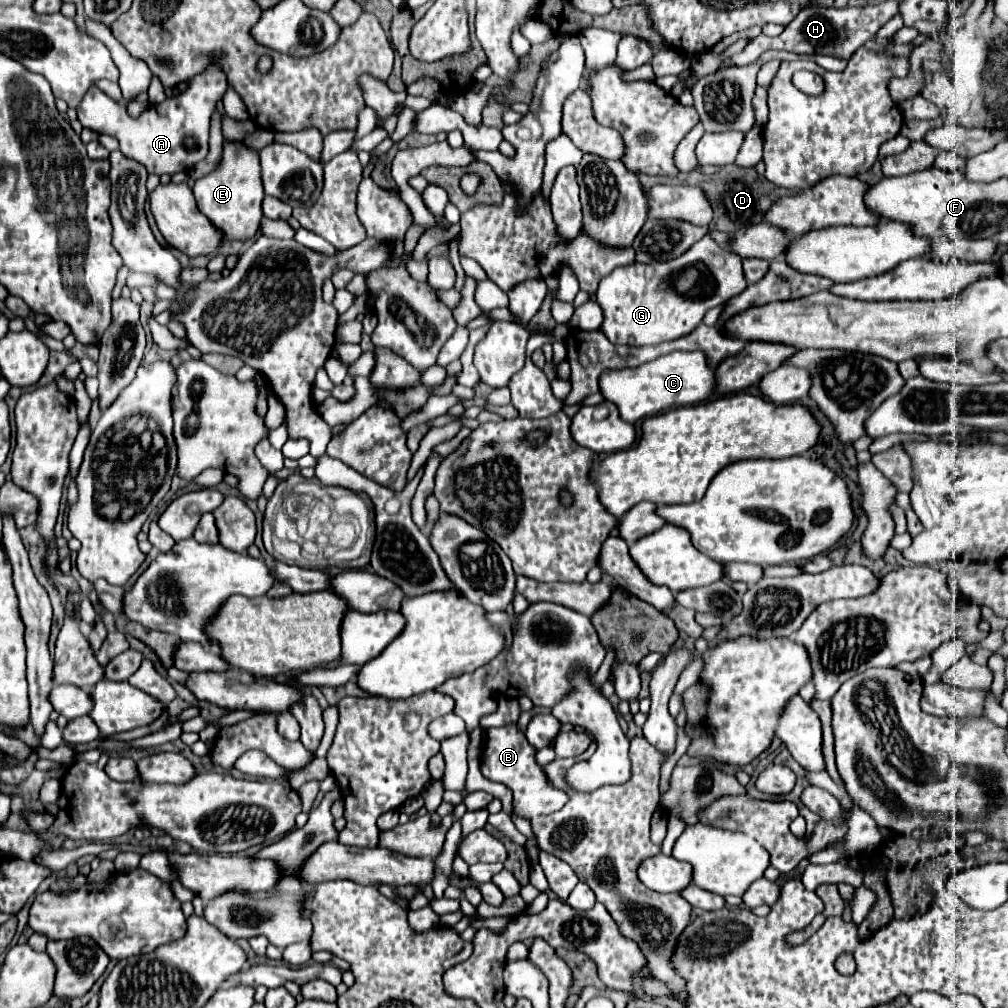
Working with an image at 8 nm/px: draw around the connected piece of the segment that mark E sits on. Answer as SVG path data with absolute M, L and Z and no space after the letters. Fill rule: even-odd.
M223 140L223 154L215 170L195 182L193 194L199 210L223 230L225 238L251 238L263 218L261 200L263 200L263 184L261 184L261 168L259 168L259 152L243 144L241 140Z

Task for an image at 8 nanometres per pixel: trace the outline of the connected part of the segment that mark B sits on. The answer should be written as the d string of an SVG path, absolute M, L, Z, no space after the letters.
M507 724L501 728L489 728L485 730L487 740L481 754L481 772L491 782L505 784L513 792L513 812L515 816L521 816L525 820L531 820L535 816L551 814L563 808L569 800L567 792L555 788L551 780L547 780L545 768L535 760L537 750L531 748L525 734L517 728L517 724Z

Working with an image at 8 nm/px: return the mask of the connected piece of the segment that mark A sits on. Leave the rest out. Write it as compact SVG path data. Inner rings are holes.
M209 66L191 80L187 92L183 92L181 96L167 98L161 104L149 106L139 116L131 116L125 106L111 100L99 88L91 88L91 92L87 92L87 96L83 96L83 102L77 106L77 118L83 124L83 128L89 128L97 134L115 136L119 140L119 150L123 152L123 156L143 164L147 168L147 172L153 172L157 176L161 176L161 174L171 174L173 176L177 172L189 172L197 162L201 162L207 156L209 152L209 120L211 120L211 114L215 110L217 100L223 98L225 90L227 90L227 78L225 78L223 70L219 66ZM187 140L195 146L183 146L183 142L187 142Z

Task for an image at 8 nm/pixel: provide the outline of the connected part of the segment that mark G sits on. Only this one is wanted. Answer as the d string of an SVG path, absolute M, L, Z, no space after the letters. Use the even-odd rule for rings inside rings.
M709 236L701 238L683 256L655 262L619 266L599 282L597 304L603 310L603 324L599 330L613 342L625 346L655 346L667 340L687 336L707 310L731 300L747 288L741 258L719 248ZM711 256L723 256L723 266L715 268Z

